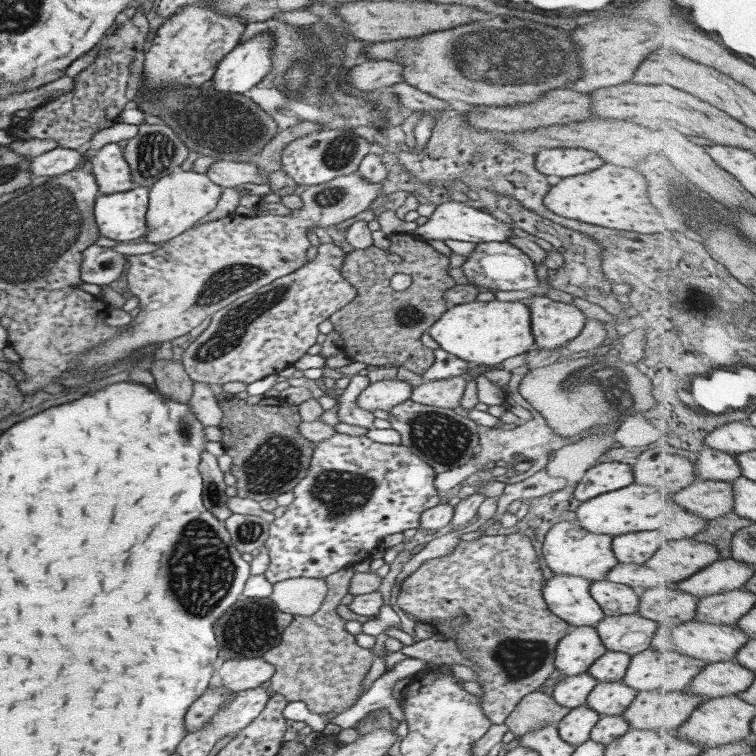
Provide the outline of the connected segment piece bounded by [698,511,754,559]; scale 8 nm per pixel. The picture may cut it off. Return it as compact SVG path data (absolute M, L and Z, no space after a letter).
M732 511L723 515L722 518L709 522L709 532L700 533L698 538L701 542L707 542L717 547L720 551L720 558L728 559L733 556L734 534L751 524L754 524L751 518L742 518Z

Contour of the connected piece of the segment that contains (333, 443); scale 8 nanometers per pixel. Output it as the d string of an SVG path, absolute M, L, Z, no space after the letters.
M337 432L319 441L310 456L306 475L292 488L293 501L283 515L268 523L268 538L263 546L267 549L269 566L264 578L271 585L289 578L325 579L333 572L371 560L371 552L380 547L385 536L417 529L421 514L443 501L433 486L435 475L429 464L401 444L381 444L365 435Z

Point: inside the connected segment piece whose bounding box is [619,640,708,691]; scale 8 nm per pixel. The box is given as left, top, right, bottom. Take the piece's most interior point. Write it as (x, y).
(658, 667)

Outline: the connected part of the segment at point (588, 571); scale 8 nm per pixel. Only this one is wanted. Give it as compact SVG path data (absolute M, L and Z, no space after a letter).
M574 521L571 522L559 522L554 526L551 526L544 534L544 540L542 542L542 556L544 562L547 563L547 567L553 574L561 574L562 576L580 576L585 578L588 582L595 582L603 580L604 576L611 567L615 566L615 555L611 551L612 537L606 534L591 533L587 530L583 530Z

